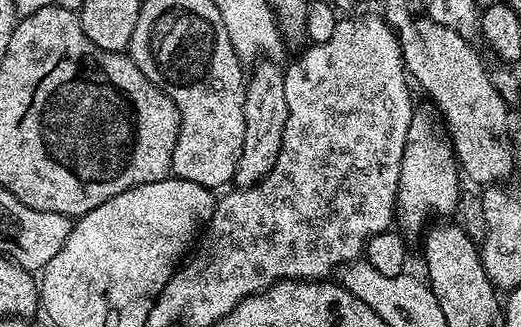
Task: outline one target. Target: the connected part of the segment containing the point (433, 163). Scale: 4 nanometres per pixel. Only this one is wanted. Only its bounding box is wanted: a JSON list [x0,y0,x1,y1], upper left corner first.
[396,114,460,236]

